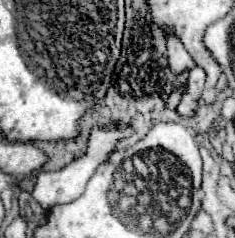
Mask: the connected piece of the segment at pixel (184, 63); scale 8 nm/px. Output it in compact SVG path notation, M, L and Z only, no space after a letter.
M169 31L169 39L167 39L167 55L169 55L169 63L171 63L171 69L175 73L181 73L185 69L193 69L195 67L195 61L191 59L189 51L185 49L185 45L181 43L181 39Z

